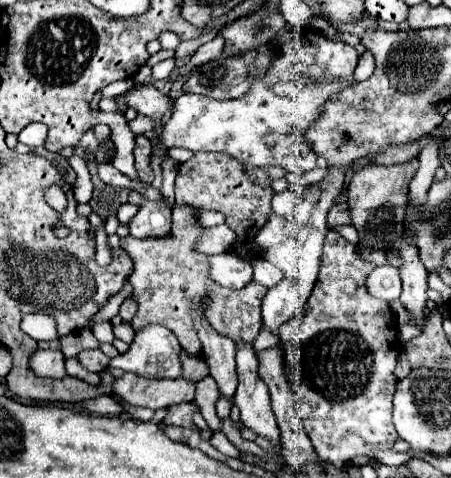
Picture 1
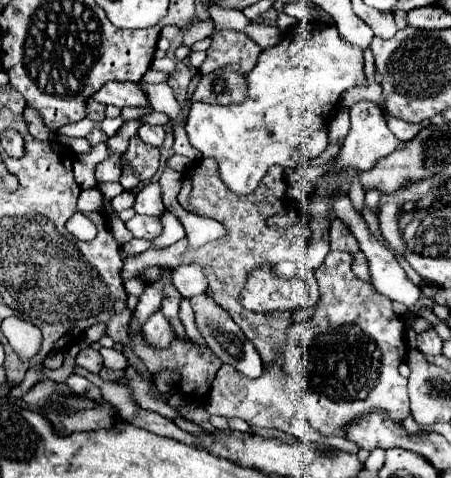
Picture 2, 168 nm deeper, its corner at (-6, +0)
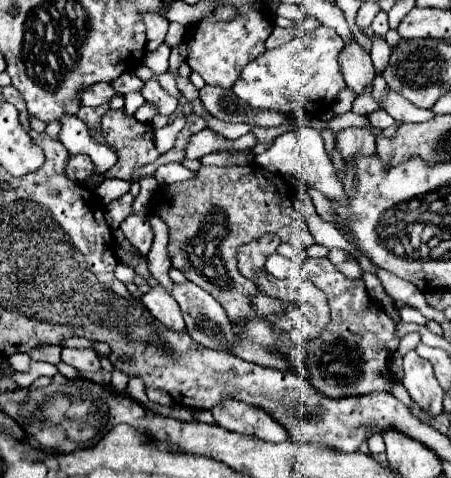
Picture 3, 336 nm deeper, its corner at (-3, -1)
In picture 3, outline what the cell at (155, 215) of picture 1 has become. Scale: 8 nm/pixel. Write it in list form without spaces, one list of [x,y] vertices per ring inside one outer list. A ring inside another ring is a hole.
[[[127,216],[121,226],[119,226],[127,238],[127,242],[131,246],[135,246],[141,254],[147,256],[149,248],[151,248],[151,242],[153,242],[153,230],[147,222],[147,216]]]

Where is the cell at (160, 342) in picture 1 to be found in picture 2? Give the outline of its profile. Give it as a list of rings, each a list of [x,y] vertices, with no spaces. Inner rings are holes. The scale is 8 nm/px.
[[[156,311],[150,315],[150,319],[144,323],[142,327],[144,335],[146,335],[146,341],[158,349],[162,347],[168,347],[168,343],[172,341],[174,337],[174,331],[172,331],[172,325],[168,323],[168,319],[164,317],[162,311]]]

